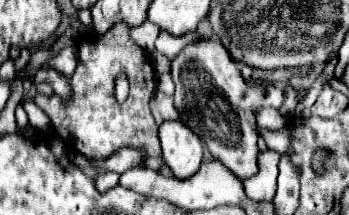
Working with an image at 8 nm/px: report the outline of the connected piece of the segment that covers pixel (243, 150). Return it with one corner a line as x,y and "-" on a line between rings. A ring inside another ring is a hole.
204,37
202,41
188,45
176,59
172,59
172,79
176,83
174,91
174,107
180,113
180,121
188,125
198,137
206,143
212,157
222,161
236,177
248,179
258,173
258,125
256,125
256,111
260,107
278,107
282,97
282,89
276,85
252,85
250,81
244,81
236,61
230,57
228,49
214,37

